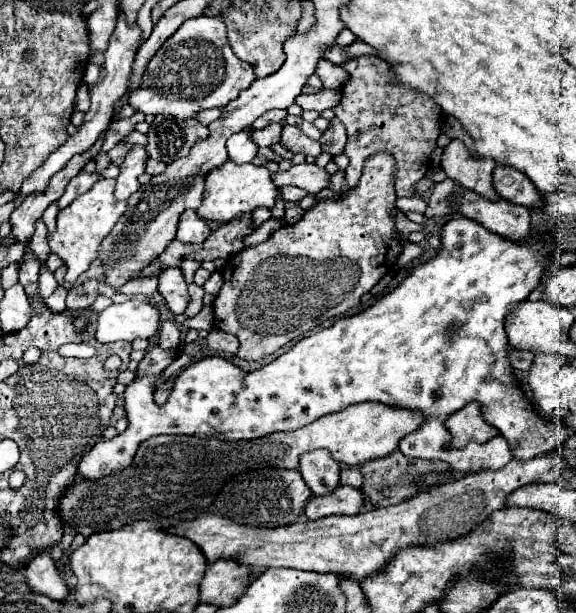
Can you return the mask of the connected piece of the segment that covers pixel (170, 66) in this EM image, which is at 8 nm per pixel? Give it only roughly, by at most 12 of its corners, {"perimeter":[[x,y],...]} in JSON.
{"perimeter":[[192,17],[130,105],[192,119],[252,85],[220,17]]}

